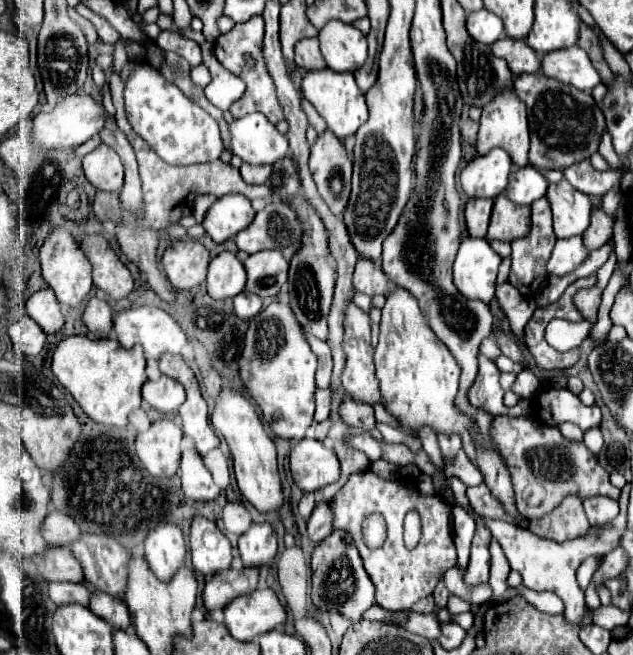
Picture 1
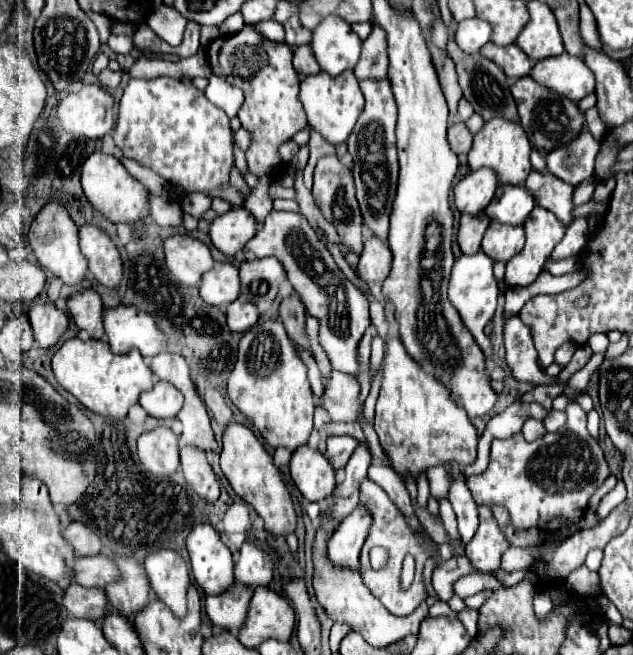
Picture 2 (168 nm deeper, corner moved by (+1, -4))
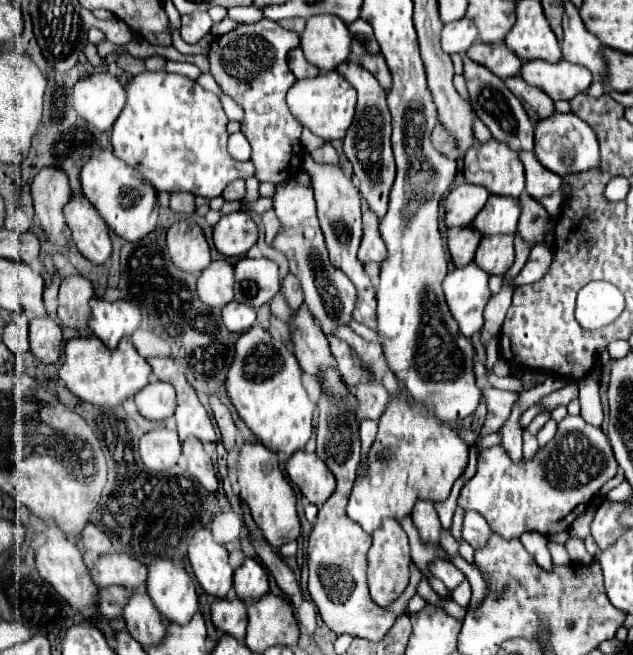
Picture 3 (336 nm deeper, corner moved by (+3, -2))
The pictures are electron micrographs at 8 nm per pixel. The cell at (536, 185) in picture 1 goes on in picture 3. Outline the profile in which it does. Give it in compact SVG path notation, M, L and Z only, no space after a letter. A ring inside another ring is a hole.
M492 194L488 204L478 212L472 226L482 234L514 234L520 218L520 200Z

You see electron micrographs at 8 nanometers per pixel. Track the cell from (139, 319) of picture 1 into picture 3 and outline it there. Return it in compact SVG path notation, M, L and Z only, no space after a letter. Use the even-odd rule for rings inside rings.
M92 298L90 308L90 330L108 348L116 348L124 336L132 336L142 322L140 310L128 300L108 302L104 298Z

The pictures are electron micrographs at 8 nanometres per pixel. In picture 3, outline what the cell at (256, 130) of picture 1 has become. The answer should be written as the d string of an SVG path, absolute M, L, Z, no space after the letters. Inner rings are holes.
M242 132L230 134L228 138L228 152L234 160L248 160L250 158L250 144Z

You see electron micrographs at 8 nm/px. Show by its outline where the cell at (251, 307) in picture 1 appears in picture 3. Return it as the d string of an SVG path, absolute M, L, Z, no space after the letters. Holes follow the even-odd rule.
M232 300L222 308L222 320L230 332L246 332L256 320L256 310Z

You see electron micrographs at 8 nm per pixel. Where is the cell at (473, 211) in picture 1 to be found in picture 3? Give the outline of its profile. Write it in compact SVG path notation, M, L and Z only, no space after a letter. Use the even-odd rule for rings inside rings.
M472 226L464 228L450 228L448 230L448 250L452 256L452 262L456 266L466 266L468 262L474 260L474 252L480 244L482 234L476 232Z

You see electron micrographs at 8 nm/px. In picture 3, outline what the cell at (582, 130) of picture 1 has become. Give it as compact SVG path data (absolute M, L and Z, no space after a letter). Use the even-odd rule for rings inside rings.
M520 76L508 78L506 86L512 90L512 94L522 100L522 106L526 108L530 120L536 124L538 120L544 120L548 116L552 116L556 112L554 102L550 100L548 94L544 94L540 88L534 88L530 84L526 84Z

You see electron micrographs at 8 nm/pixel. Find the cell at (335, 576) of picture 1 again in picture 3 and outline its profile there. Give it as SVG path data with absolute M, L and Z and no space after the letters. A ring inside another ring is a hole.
M402 386L400 392L390 394L390 402L378 420L378 436L348 502L348 518L372 534L380 528L382 518L402 520L408 516L418 498L432 502L446 500L466 464L468 444L462 436L444 424L426 404L414 402Z

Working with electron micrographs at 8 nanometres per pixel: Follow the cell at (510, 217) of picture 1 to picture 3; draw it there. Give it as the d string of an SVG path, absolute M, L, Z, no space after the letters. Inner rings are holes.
M514 234L484 236L474 262L488 274L504 274L514 262Z

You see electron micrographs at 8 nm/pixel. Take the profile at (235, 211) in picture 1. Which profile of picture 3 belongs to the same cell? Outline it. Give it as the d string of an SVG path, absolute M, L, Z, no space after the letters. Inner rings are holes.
M232 212L214 226L214 246L222 256L244 256L258 240L258 226L246 212Z

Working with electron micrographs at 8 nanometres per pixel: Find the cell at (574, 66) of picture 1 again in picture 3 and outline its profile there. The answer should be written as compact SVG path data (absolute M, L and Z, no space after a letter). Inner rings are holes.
M564 58L558 62L528 60L522 64L520 76L528 84L542 88L554 102L572 100L572 96L586 92L592 84L592 74L588 72L588 68L572 64Z

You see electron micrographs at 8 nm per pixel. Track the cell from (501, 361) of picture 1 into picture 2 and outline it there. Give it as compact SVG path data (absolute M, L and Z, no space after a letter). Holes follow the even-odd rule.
M478 252L478 254L472 254L472 256L460 256L454 262L450 284L448 284L448 298L454 304L454 308L458 310L460 318L462 318L462 324L470 330L470 334L474 336L478 346L484 350L484 354L492 356L492 346L490 346L488 336L484 334L484 326L492 320L494 310L496 310L498 282L492 274L492 260L484 252Z

